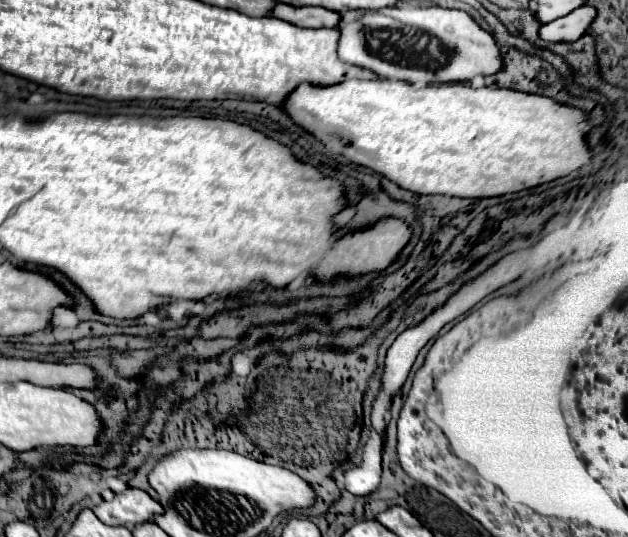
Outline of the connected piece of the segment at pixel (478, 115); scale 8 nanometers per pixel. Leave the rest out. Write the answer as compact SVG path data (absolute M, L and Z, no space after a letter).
M345 80L333 86L299 84L283 102L283 112L311 132L327 150L369 166L405 190L419 194L447 194L461 198L487 198L533 188L581 168L589 150L579 128L587 116L545 96L529 96L503 88L471 88L469 84L429 84L413 88L407 80Z

